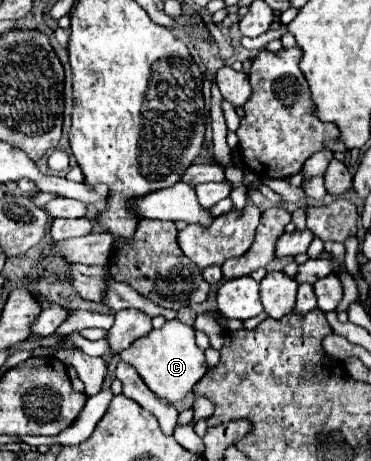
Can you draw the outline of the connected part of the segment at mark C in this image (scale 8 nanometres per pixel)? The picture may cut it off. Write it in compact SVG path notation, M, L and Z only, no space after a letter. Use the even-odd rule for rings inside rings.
M179 319L167 321L161 329L153 329L151 333L147 333L147 337L139 337L139 341L135 341L129 349L119 353L119 359L135 367L135 371L139 373L139 377L143 377L147 387L155 395L167 399L169 403L181 401L187 393L193 391L195 383L207 373L205 355L195 345L193 327L181 323Z

